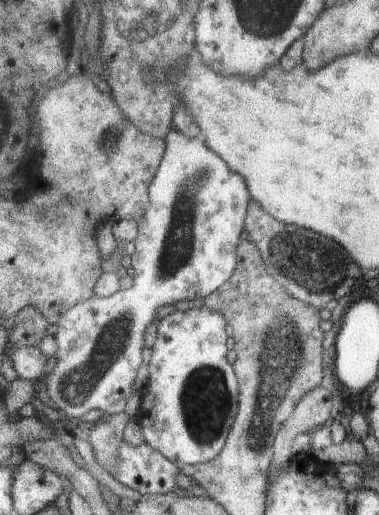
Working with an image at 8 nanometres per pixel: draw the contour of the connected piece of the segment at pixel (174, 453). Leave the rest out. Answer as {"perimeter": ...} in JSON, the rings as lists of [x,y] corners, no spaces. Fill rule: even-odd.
{"perimeter":[[[207,305],[175,311],[158,321],[150,383],[144,389],[139,423],[153,448],[183,466],[209,464],[224,452],[240,413],[240,382],[229,362],[228,320]]]}

